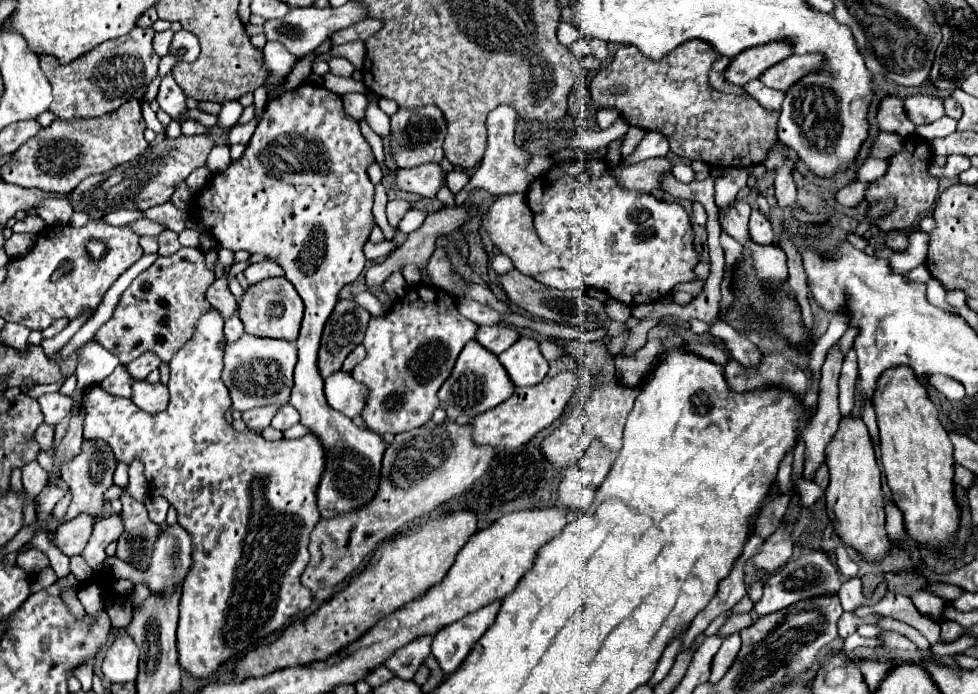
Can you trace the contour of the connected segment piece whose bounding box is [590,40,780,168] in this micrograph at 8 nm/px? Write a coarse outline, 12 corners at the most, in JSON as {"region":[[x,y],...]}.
{"region":[[702,40],[644,60],[632,46],[590,82],[598,110],[670,150],[750,168],[778,114],[716,92]]}

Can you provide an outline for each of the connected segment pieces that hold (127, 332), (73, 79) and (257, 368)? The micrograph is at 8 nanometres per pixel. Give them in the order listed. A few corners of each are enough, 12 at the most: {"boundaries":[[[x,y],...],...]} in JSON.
{"boundaries":[[[204,254],[160,256],[126,288],[96,342],[124,366],[168,366],[214,310]],[[134,28],[62,66],[40,56],[52,112],[94,118],[142,98],[160,56]],[[244,334],[226,346],[232,408],[288,402],[296,344]]]}

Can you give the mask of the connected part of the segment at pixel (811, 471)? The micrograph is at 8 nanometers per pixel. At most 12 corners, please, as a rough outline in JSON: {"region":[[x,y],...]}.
{"region":[[826,352],[818,408],[802,432],[804,480],[826,460],[840,424],[838,376],[844,354]]}

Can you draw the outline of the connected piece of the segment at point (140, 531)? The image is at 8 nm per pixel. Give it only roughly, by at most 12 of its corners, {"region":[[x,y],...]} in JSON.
{"region":[[126,492],[116,556],[146,572],[160,528]]}

